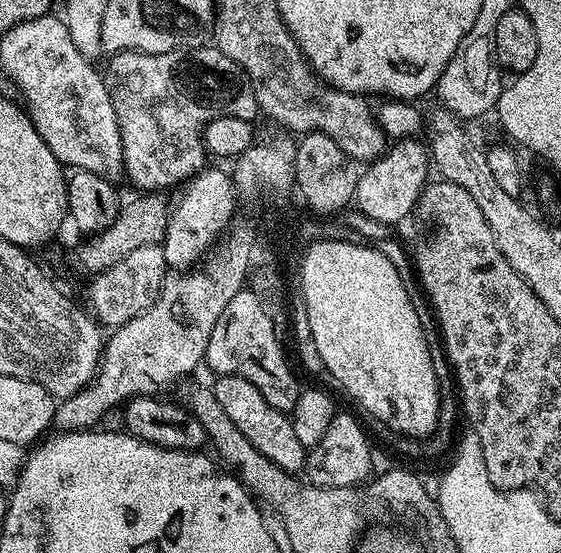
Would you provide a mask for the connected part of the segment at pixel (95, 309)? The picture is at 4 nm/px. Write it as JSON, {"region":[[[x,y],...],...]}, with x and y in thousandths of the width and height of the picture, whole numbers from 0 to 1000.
{"region":[[[283,441],[246,447],[246,454],[232,454],[232,461],[217,468],[217,476],[203,476],[203,483],[196,483],[185,494],[169,495],[159,506],[164,510],[157,515],[159,553],[155,552],[155,557],[180,590],[221,588],[253,562],[260,562],[264,553],[276,544],[294,499],[291,448]]]}

